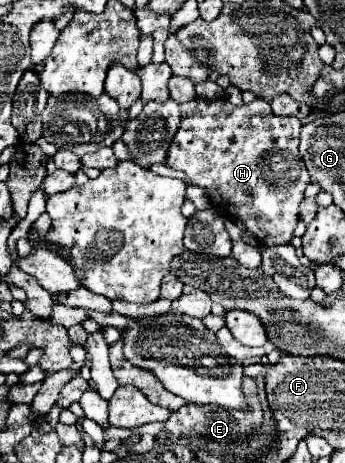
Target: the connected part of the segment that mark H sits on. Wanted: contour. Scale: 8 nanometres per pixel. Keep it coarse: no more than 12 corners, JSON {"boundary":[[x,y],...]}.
{"boundary":[[262,99],[184,117],[166,165],[264,245],[310,175]]}

